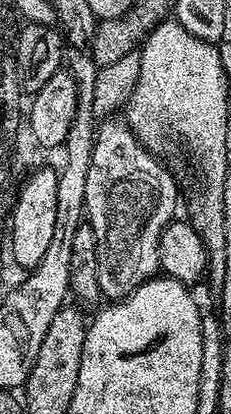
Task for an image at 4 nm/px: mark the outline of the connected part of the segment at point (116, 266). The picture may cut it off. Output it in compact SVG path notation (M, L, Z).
M124 117L109 118L97 128L97 139L93 141L91 168L87 170L87 192L85 193L85 218L95 232L97 259L99 260L99 288L109 300L126 298L135 288L149 281L160 271L159 242L163 228L174 221L177 210L177 182L173 174L161 163L162 159L146 150L133 135Z

